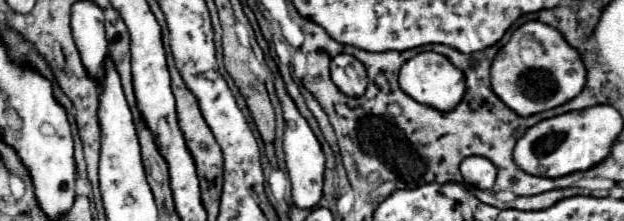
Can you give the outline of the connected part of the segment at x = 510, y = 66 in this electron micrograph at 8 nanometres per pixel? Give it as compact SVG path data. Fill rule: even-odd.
M527 22L499 50L491 64L493 92L519 116L531 116L575 98L585 86L585 66L575 48L551 26Z

